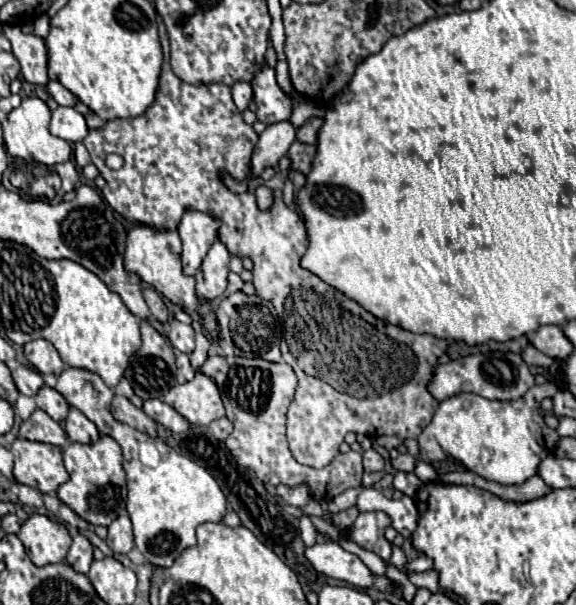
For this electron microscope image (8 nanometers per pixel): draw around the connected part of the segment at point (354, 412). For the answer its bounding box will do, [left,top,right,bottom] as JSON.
[83,49,447,469]

